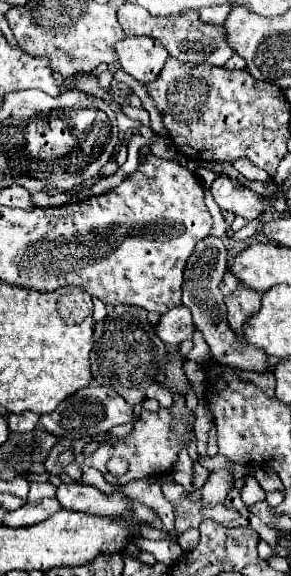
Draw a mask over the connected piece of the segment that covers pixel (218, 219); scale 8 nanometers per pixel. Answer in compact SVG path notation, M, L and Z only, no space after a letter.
M206 189L205 191L204 202L213 218L211 235L218 238L225 236L227 232L227 224L223 218L221 209L214 201L209 189Z

